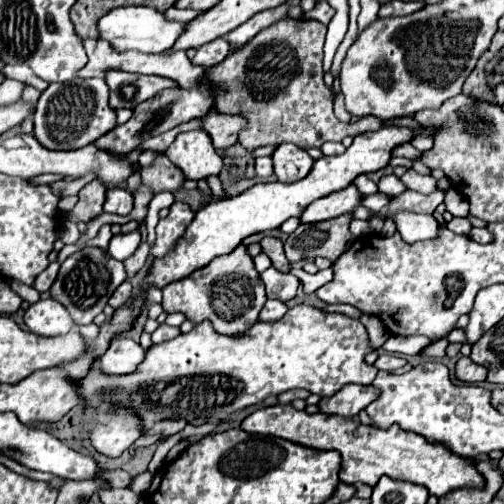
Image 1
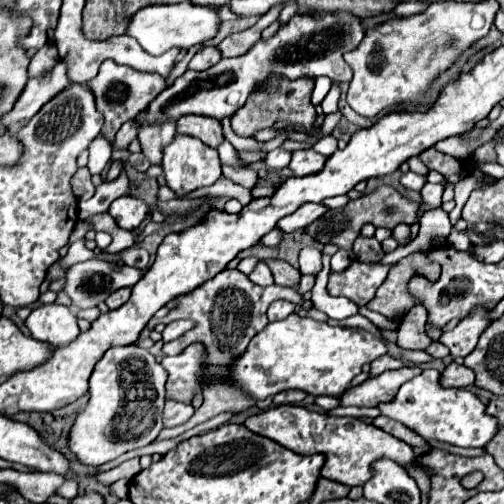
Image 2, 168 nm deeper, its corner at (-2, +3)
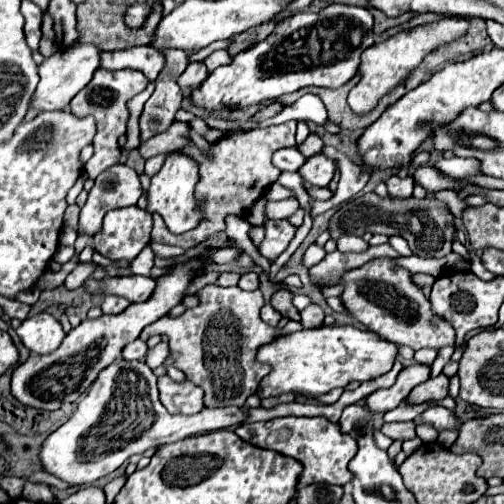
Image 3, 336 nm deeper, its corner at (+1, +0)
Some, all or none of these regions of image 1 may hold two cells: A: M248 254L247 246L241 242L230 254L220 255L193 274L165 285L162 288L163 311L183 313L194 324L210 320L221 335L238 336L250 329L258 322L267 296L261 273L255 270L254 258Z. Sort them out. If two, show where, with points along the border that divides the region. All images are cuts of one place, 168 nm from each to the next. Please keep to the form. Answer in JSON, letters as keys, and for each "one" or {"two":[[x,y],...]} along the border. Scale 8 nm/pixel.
{"A":"one"}

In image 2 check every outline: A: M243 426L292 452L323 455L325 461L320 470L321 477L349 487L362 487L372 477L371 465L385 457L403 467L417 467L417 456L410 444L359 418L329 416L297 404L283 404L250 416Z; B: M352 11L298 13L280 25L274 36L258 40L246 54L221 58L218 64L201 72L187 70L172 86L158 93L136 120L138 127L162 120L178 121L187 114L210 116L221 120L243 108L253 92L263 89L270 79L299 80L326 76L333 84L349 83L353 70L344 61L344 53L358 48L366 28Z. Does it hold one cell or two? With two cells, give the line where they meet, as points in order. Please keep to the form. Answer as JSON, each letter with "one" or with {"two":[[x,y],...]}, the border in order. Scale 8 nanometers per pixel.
{"A":"one","B":"one"}

